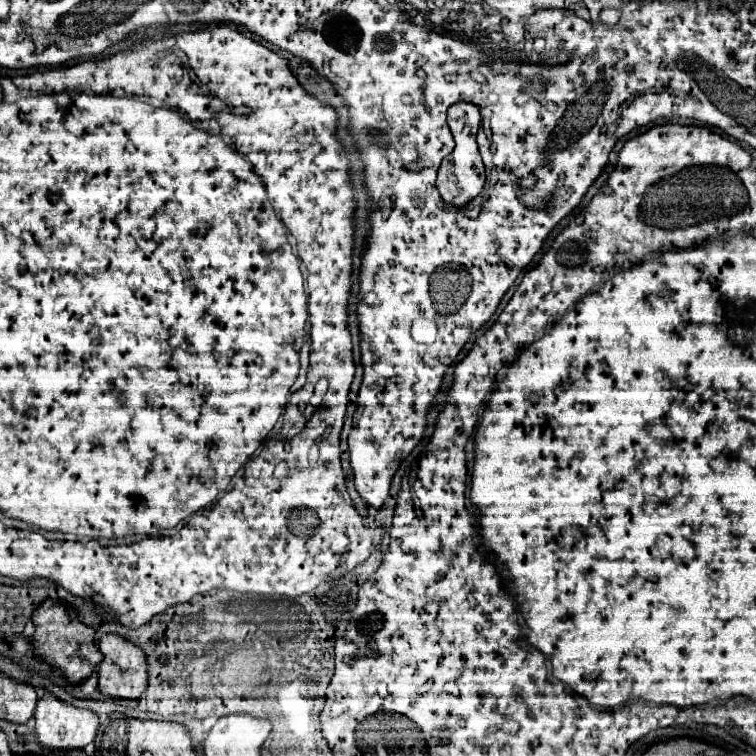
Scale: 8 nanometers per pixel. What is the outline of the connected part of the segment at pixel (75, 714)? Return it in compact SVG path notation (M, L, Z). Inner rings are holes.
M43 690L35 708L35 738L43 750L85 750L97 736L97 714L59 702L49 690Z

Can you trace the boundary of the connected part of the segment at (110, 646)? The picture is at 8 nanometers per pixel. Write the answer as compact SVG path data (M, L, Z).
M105 634L99 640L99 650L103 652L103 662L99 664L99 690L105 698L123 698L123 700L137 700L143 696L147 688L147 662L145 654L139 646L127 642L117 634Z

